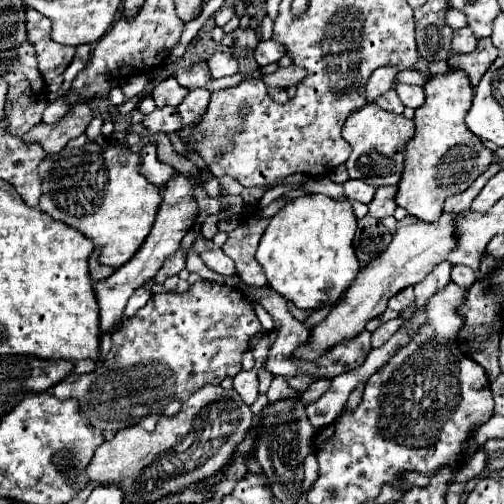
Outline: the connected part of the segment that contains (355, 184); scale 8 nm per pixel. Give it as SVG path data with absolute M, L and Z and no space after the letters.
M351 179L347 183L343 183L343 189L345 189L345 195L347 199L355 199L355 201L361 201L361 203L371 203L373 195L375 195L375 187L359 181L359 179Z

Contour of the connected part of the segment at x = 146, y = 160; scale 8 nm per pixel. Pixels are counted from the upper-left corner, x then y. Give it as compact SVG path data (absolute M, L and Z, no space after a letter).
M147 143L143 149L141 149L141 173L153 183L153 185L159 185L159 187L165 187L165 183L175 175L175 169L171 165L165 165L157 159L157 151L155 151L155 145L153 143Z

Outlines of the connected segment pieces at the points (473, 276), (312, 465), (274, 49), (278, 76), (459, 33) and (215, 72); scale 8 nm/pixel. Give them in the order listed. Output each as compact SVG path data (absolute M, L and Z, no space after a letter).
M455 265L451 269L451 281L463 289L469 289L475 281L477 281L477 273L471 271L469 267L463 267L463 265Z
M311 453L311 455L305 459L305 481L303 481L303 485L305 485L305 493L313 487L313 483L317 481L317 477L319 477L317 457L315 457L315 453Z
M259 41L257 49L255 49L255 59L261 67L269 65L269 63L277 63L283 55L287 53L287 47L277 43L277 41Z
M291 65L291 67L281 67L277 73L273 75L265 75L263 77L263 83L265 85L273 85L273 87L291 87L291 85L297 85L301 83L301 79L307 77L307 71L303 67L297 67L297 65Z
M457 29L455 39L453 39L453 49L451 53L471 53L477 47L477 37L473 35L471 29Z
M215 53L215 55L207 61L207 65L209 65L211 75L217 77L217 79L239 73L239 63L237 63L237 59L235 59L233 55L229 55L229 53Z

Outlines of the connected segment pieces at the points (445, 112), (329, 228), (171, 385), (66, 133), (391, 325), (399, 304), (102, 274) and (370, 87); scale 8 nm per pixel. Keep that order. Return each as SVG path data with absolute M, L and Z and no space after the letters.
M449 71L445 75L433 75L425 85L425 103L415 109L415 139L407 145L407 163L403 169L403 179L399 183L399 195L397 205L407 209L409 215L433 223L443 213L443 203L447 197L465 191L481 173L487 171L487 167L493 163L493 151L489 151L477 135L469 131L465 125L465 115L471 109L473 103L473 87L463 75L463 71Z
M327 195L297 197L271 217L255 257L271 289L293 301L299 309L317 311L339 301L361 269L353 249L355 231L357 217L349 201L335 201Z
M199 279L181 295L153 295L145 307L113 333L113 347L101 367L87 375L67 375L67 379L51 387L51 393L59 399L79 399L85 405L83 413L97 429L119 431L131 425L141 425L147 431L153 431L161 415L177 415L183 403L203 385L219 385L225 377L235 377L241 371L241 359L249 349L249 341L261 333L261 329L263 327L255 315L255 303L249 301L241 289L227 285L219 287L213 281Z
M77 103L67 111L67 115L59 123L55 125L39 123L31 131L27 131L23 139L27 143L39 143L49 155L53 155L59 153L71 139L83 135L91 119L93 119L91 109L85 103Z
M397 317L397 319L391 319L391 321L387 321L387 323L383 323L375 333L372 333L371 337L371 346L373 349L377 349L377 347L381 347L399 327L403 325L403 321Z
M407 287L407 289L403 289L399 295L395 295L395 297L389 299L389 309L395 309L397 313L403 313L405 309L409 309L409 305L411 305L413 301L415 301L413 289Z
M99 253L91 255L91 259L89 259L89 267L91 267L91 277L93 277L93 281L107 279L107 277L113 273L113 269L111 269L111 267L107 267L107 265L99 263Z
M381 67L381 69L375 69L371 81L369 81L367 87L365 87L365 97L367 97L367 101L373 103L377 95L387 93L387 91L393 87L393 83L395 83L397 73L399 73L399 69L395 69L395 67Z

